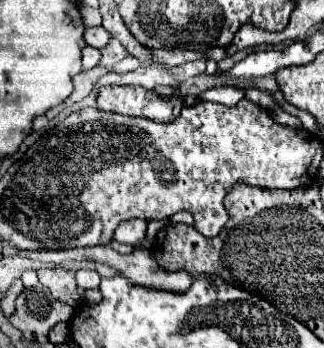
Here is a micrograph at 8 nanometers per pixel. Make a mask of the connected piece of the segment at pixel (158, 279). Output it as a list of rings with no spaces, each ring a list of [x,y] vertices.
[[[109,244],[107,246],[91,246],[91,248],[73,248],[73,250],[37,250],[37,252],[19,252],[21,256],[27,256],[27,258],[33,258],[33,260],[39,260],[39,262],[53,262],[53,264],[61,264],[61,262],[73,262],[73,260],[83,260],[83,262],[101,262],[101,264],[107,264],[111,268],[115,268],[121,276],[129,278],[133,284],[137,286],[143,286],[143,288],[151,288],[151,290],[167,290],[167,292],[175,292],[175,294],[183,294],[189,290],[191,286],[191,278],[189,274],[185,274],[183,270],[179,272],[173,272],[173,274],[165,274],[165,270],[161,270],[155,262],[153,256],[149,256],[151,252],[149,250],[143,250],[143,248],[135,248],[131,254],[119,254],[115,252]]]

